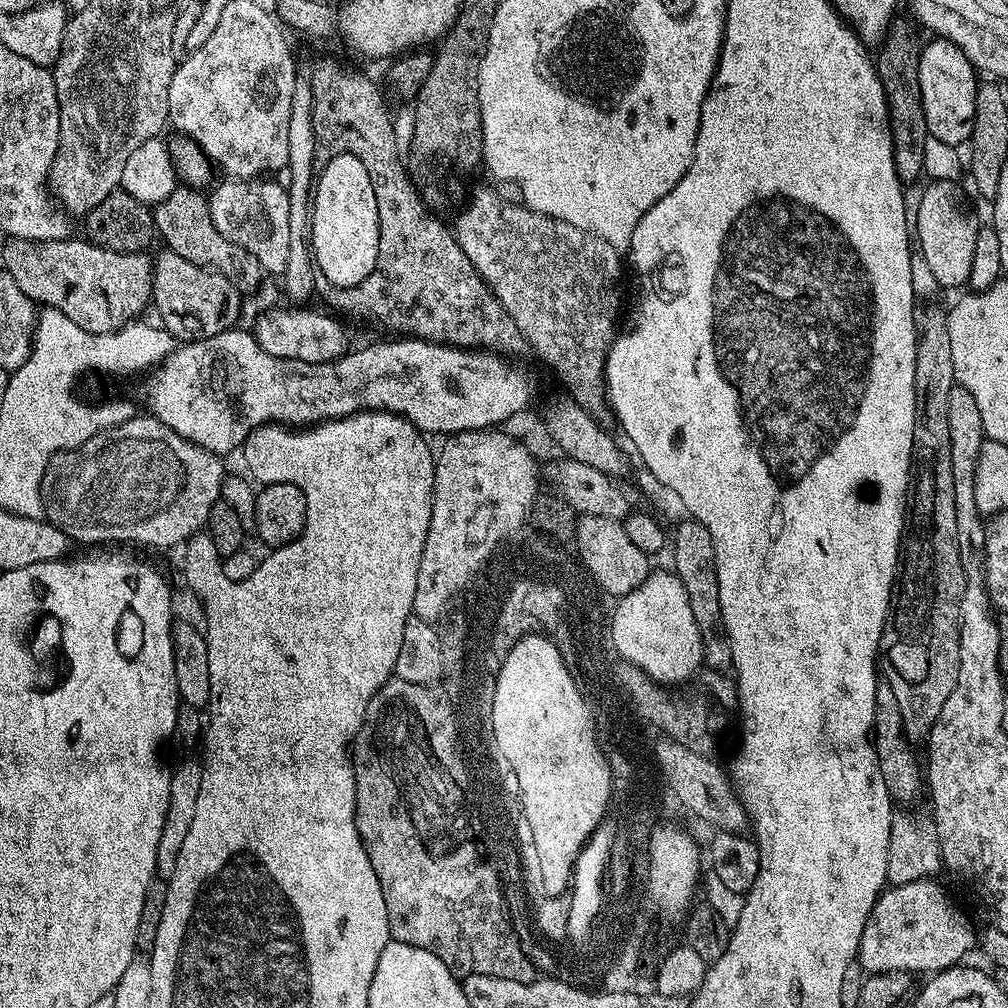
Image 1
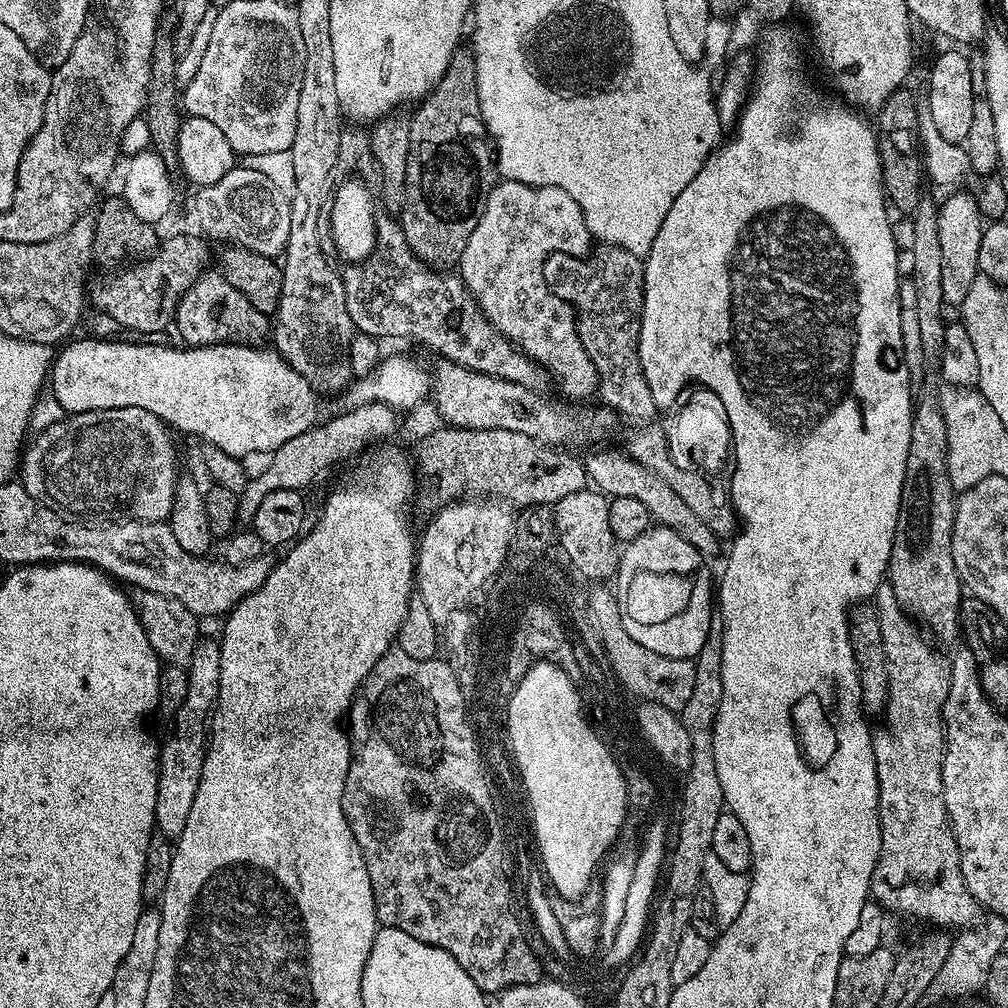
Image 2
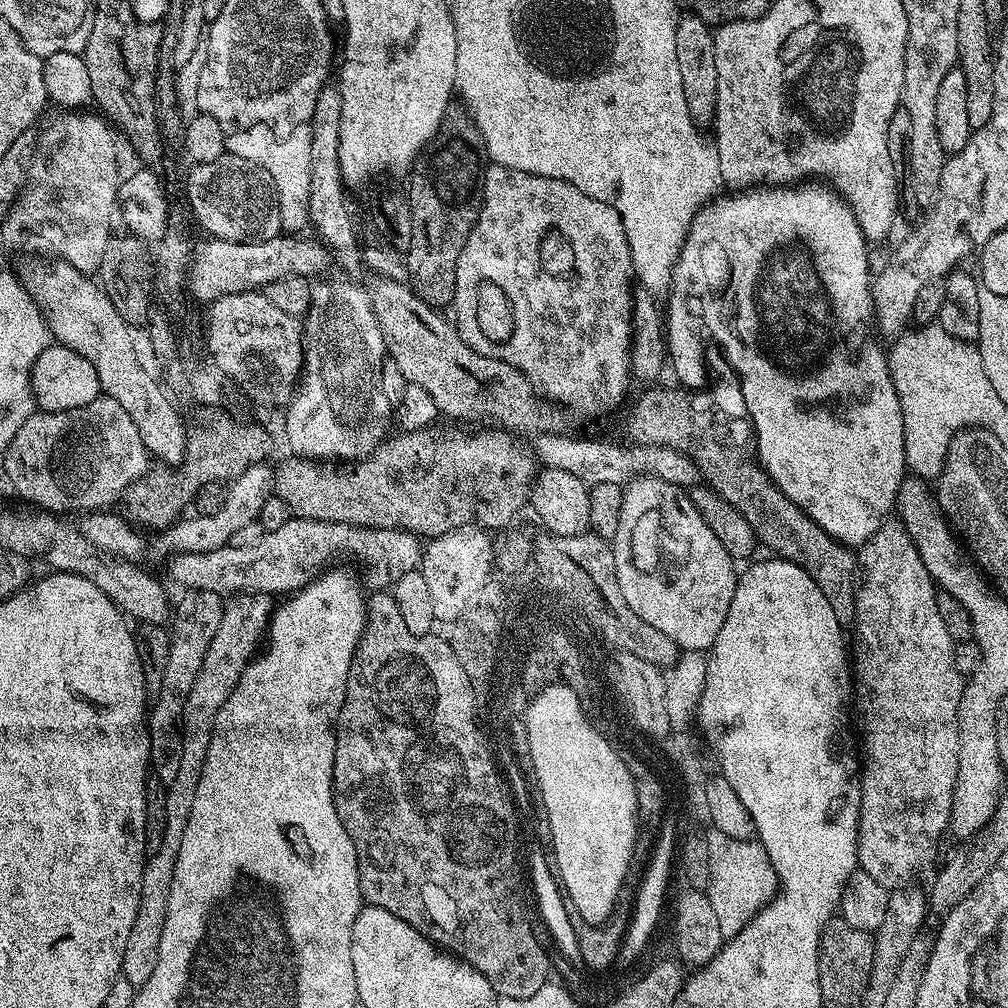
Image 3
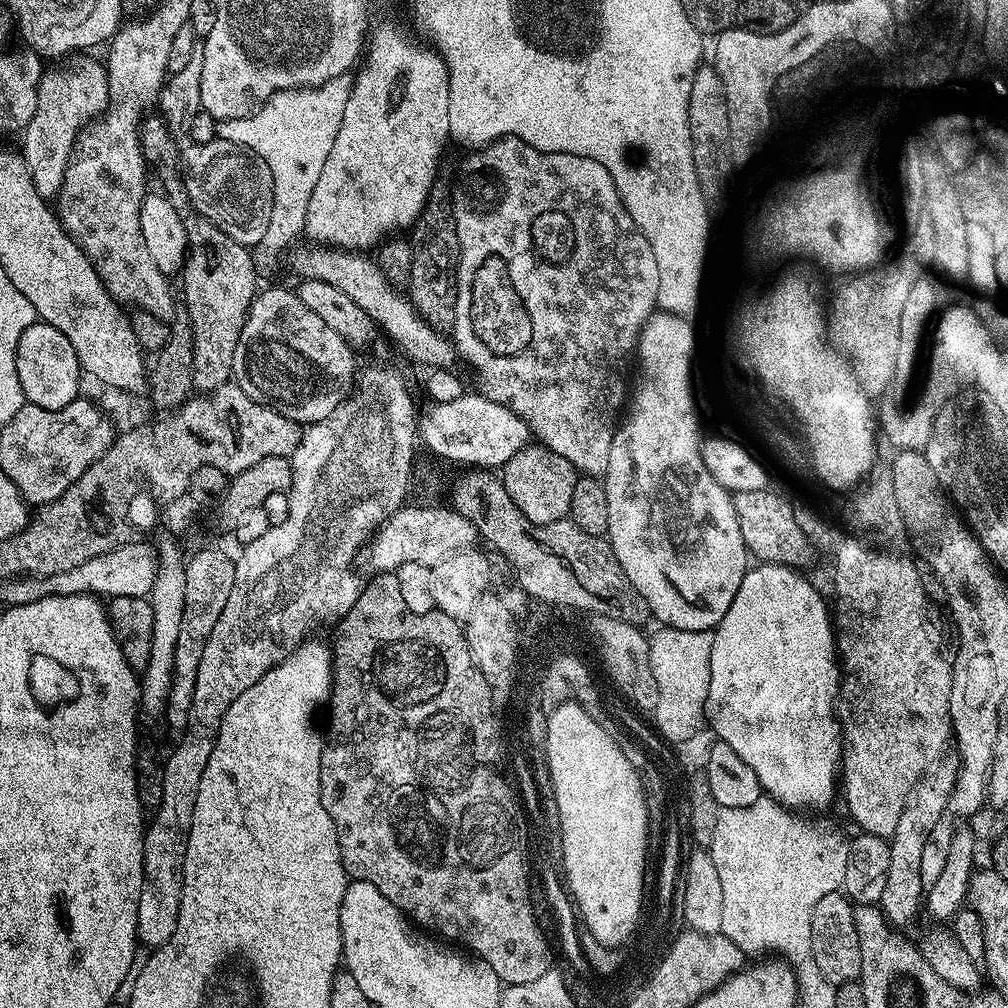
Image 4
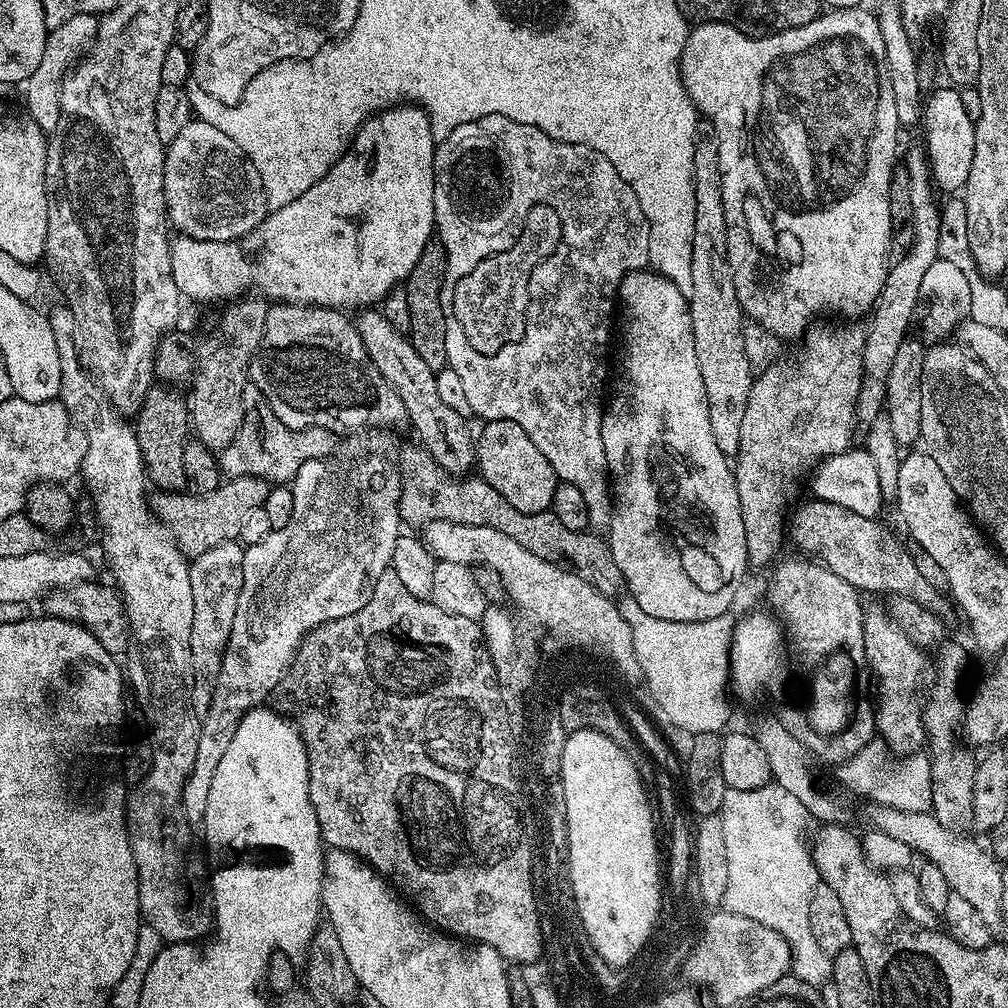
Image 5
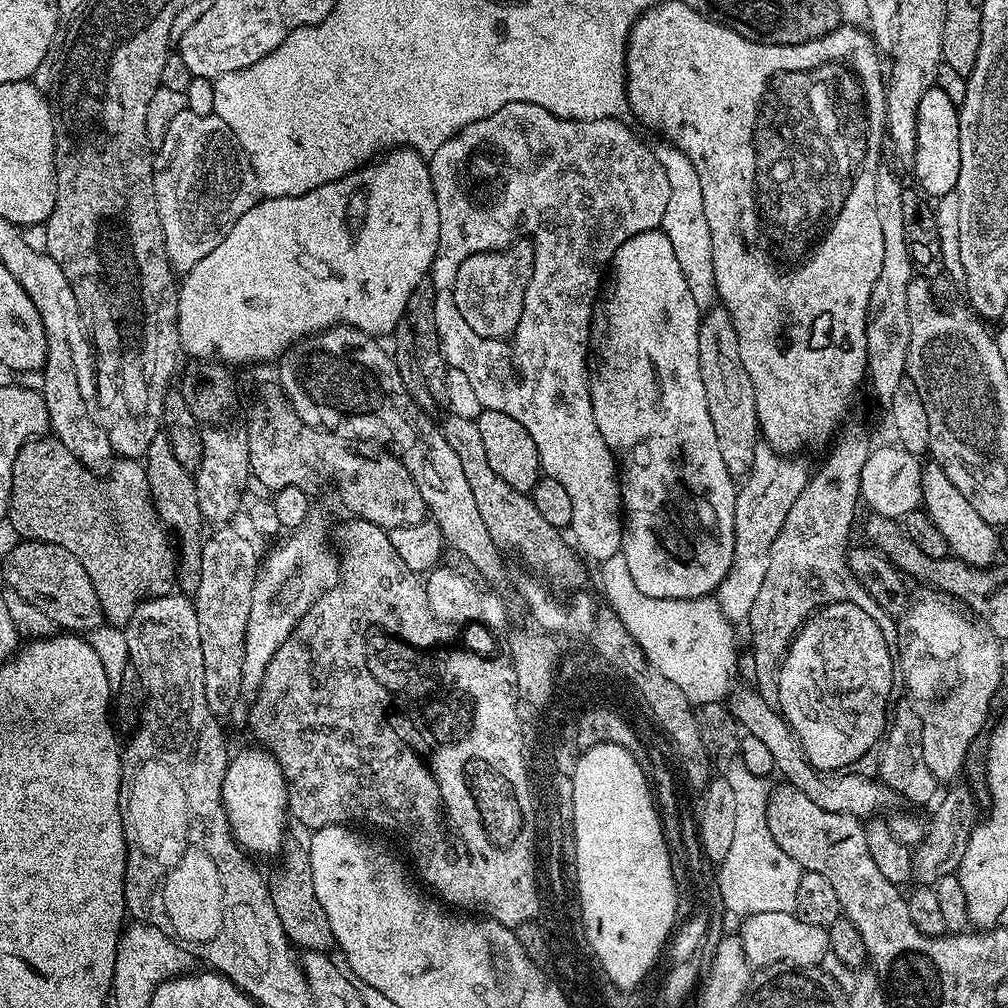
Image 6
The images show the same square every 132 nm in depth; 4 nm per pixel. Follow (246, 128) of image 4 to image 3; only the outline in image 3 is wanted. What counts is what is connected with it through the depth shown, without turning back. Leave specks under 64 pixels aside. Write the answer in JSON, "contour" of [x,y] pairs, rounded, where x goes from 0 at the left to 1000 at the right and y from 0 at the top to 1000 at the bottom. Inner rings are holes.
{"contour":[[[266,125],[234,129],[223,134],[222,150],[225,154],[244,157],[260,165],[268,173],[274,186],[276,204],[278,205],[278,225],[283,231],[298,232],[307,225],[306,192],[308,187],[308,141],[299,139],[282,139],[277,143],[270,139],[271,128]]]}

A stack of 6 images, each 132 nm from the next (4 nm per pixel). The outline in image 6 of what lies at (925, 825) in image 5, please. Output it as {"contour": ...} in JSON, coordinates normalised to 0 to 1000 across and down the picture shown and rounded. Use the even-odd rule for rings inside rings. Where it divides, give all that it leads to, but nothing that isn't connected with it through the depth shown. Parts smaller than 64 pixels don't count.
{"contour":[[[734,681],[730,684],[730,708],[733,717],[742,729],[753,732],[768,751],[768,763],[775,771],[784,770],[793,779],[792,784],[804,792],[804,796],[809,796],[815,800],[815,804],[823,804],[827,808],[839,808],[850,812],[861,812],[872,802],[877,802],[881,798],[882,783],[871,783],[866,778],[858,774],[848,773],[824,773],[813,772],[806,769],[806,765],[799,755],[797,740],[794,739],[793,732],[786,726],[785,721],[778,714],[778,711],[769,702],[760,700],[754,688],[747,682]]]}

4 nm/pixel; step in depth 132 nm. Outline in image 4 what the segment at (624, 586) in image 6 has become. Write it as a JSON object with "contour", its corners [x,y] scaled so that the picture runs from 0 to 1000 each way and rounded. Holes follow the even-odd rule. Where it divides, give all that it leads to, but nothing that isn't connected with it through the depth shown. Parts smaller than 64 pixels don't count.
{"contour":[[[662,621],[652,622],[651,628],[643,631],[643,652],[647,676],[653,677],[656,687],[655,722],[668,734],[678,734],[694,718],[694,702],[698,695],[699,684],[704,684],[704,645],[706,644],[706,627],[688,627],[673,625]]]}

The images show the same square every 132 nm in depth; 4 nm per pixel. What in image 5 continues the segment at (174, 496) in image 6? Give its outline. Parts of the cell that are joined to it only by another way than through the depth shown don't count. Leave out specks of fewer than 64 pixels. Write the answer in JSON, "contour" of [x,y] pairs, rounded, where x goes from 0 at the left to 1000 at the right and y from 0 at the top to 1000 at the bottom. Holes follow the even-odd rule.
{"contour":[[[152,383],[133,413],[137,446],[141,446],[146,475],[165,488],[180,487],[186,478],[181,450],[185,450],[188,439],[188,410],[184,390],[179,389],[182,388],[171,383]]]}

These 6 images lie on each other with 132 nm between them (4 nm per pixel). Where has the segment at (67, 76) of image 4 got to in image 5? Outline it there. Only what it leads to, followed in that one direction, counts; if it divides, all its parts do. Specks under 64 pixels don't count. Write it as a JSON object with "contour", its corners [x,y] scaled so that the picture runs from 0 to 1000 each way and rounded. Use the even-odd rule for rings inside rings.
{"contour":[[[73,14],[73,18],[69,18],[62,26],[51,29],[46,50],[42,50],[42,62],[38,62],[38,69],[34,69],[34,73],[30,73],[30,77],[23,84],[24,99],[28,102],[27,114],[31,115],[35,123],[46,133],[51,133],[58,125],[62,81],[76,61],[91,47],[91,41],[95,39],[96,23],[95,16]]]}

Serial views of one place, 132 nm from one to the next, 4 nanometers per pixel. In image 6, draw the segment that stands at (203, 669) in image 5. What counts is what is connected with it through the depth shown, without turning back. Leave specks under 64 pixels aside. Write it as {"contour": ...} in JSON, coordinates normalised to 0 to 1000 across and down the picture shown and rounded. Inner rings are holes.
{"contour":[[[218,522],[200,540],[200,577],[192,589],[196,629],[200,633],[200,657],[204,696],[216,712],[240,690],[240,657],[244,649],[244,627],[248,617],[252,577],[256,566],[254,544],[230,522]]]}

